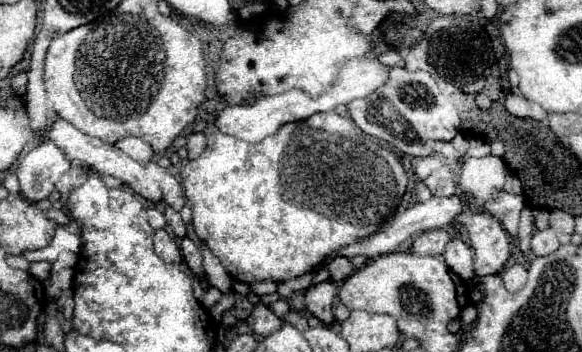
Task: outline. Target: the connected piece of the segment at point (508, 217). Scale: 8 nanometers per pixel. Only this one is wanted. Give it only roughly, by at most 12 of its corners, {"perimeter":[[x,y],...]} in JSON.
{"perimeter":[[499,192],[485,210],[497,216],[509,234],[517,234],[525,198]]}

